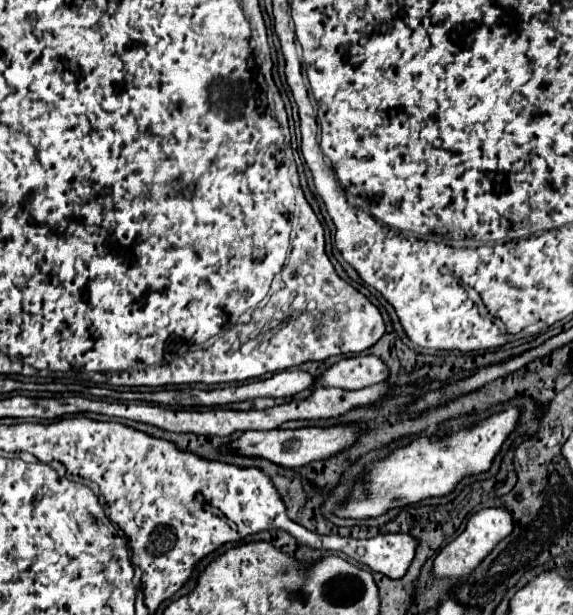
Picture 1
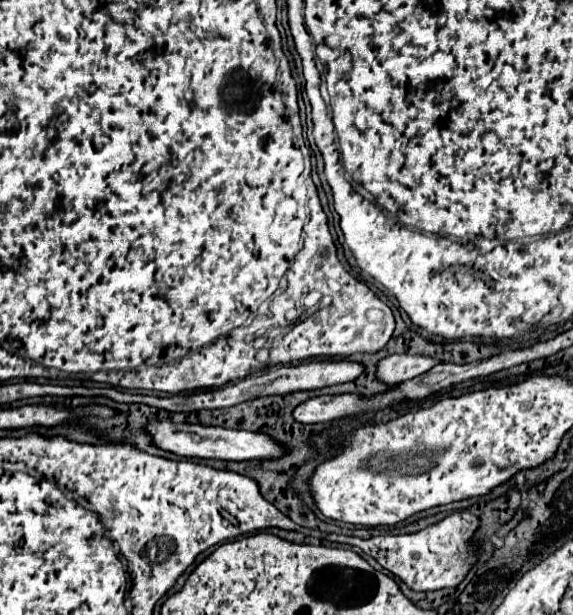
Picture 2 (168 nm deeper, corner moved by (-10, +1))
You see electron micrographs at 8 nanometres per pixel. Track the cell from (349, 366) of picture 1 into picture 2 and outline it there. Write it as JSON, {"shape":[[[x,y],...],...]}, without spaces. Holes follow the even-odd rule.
{"shape":[[[390,355],[378,361],[376,379],[386,385],[398,385],[426,373],[434,363],[438,363],[438,359],[424,355]]]}

